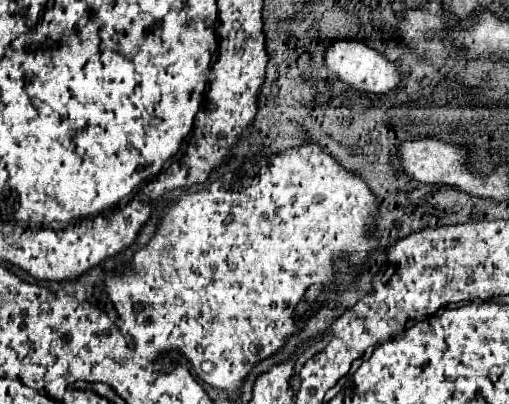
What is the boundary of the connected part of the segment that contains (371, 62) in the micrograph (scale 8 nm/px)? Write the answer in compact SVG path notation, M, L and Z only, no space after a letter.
M336 39L332 41L326 51L324 51L324 65L330 73L334 73L344 85L358 89L358 91L368 91L368 93L386 93L392 87L398 85L400 77L392 61L382 57L378 51L370 49L364 43L358 41L348 41L348 39Z

